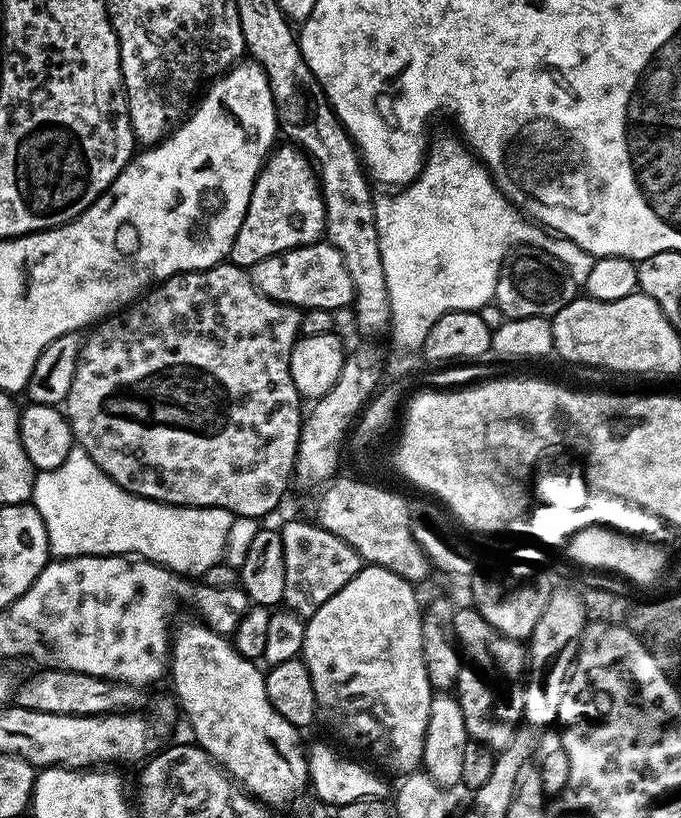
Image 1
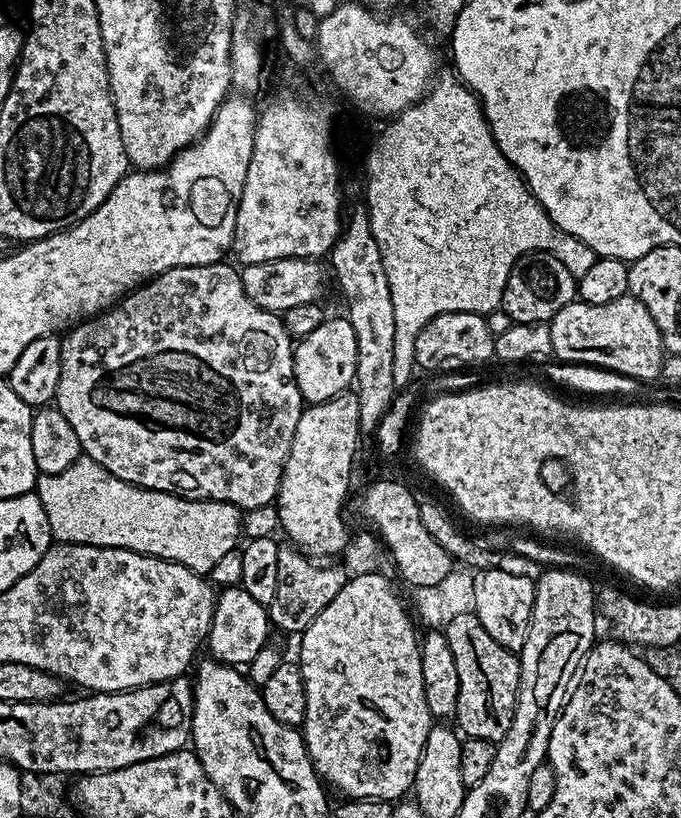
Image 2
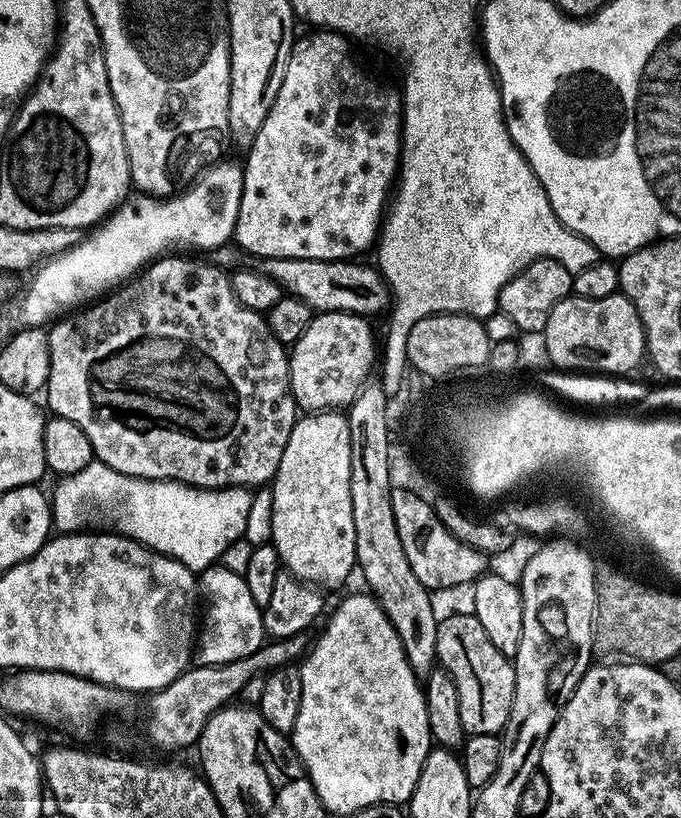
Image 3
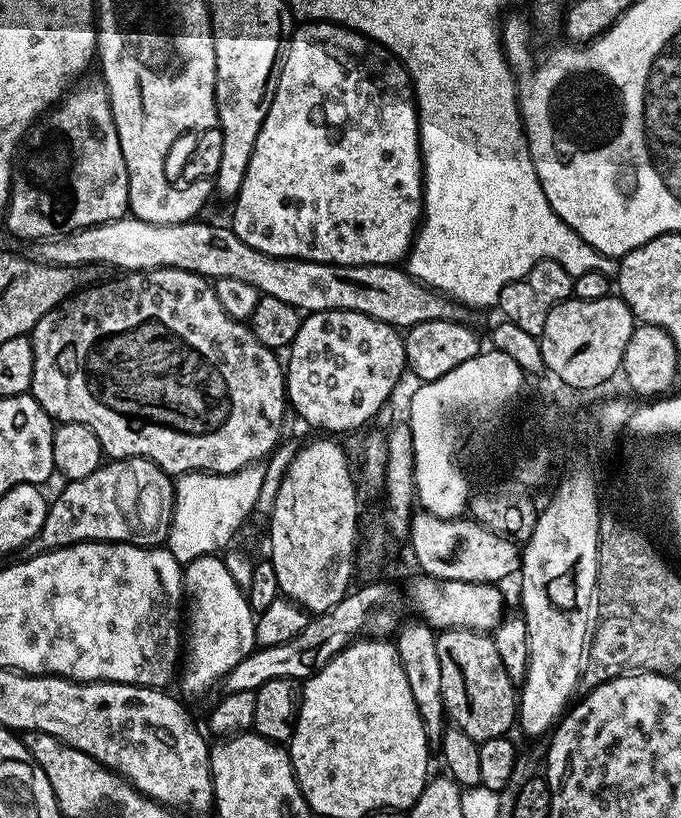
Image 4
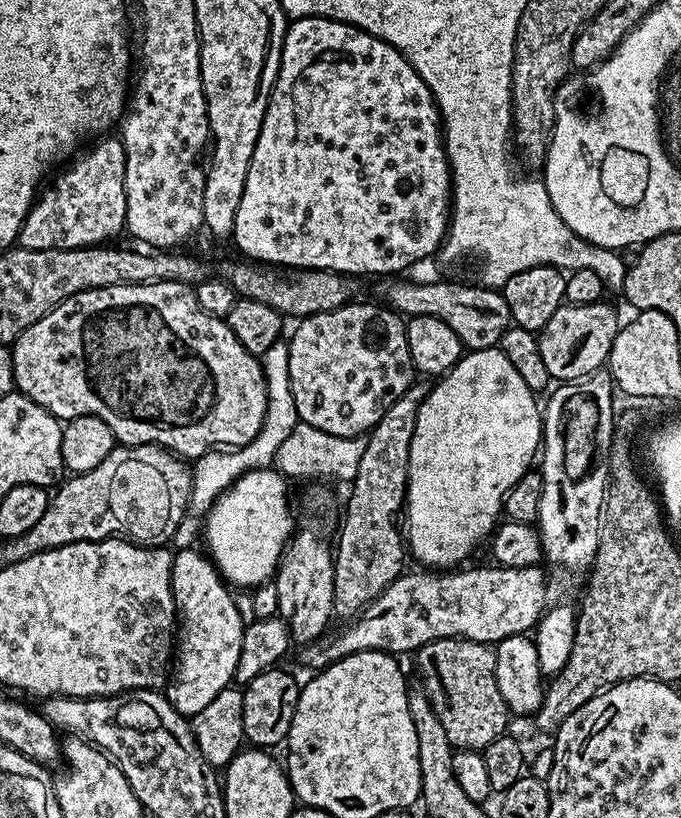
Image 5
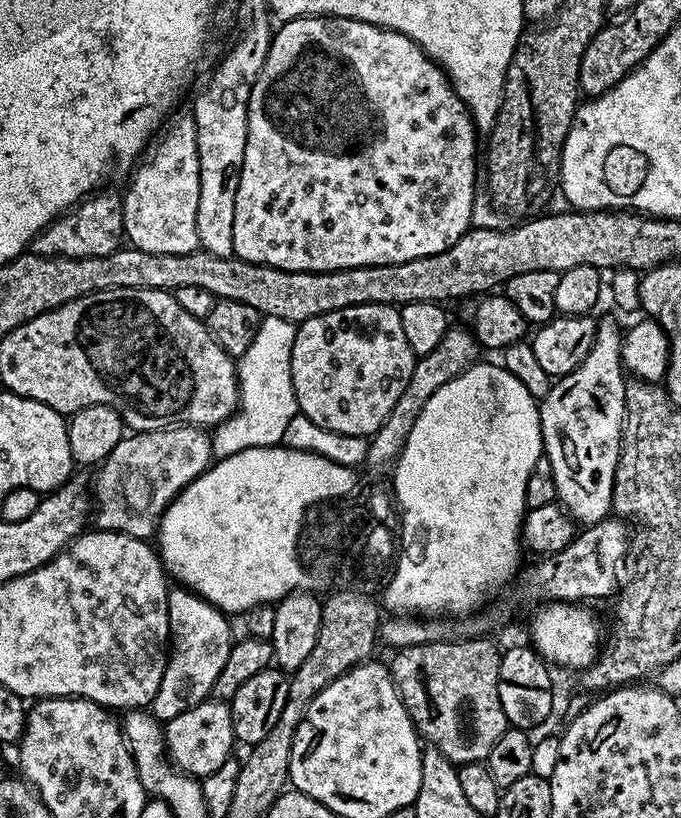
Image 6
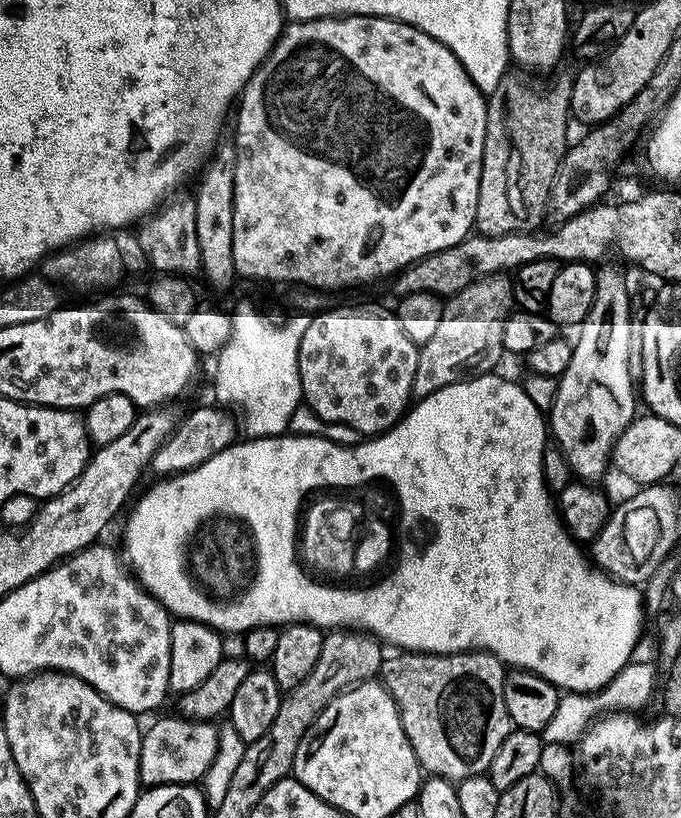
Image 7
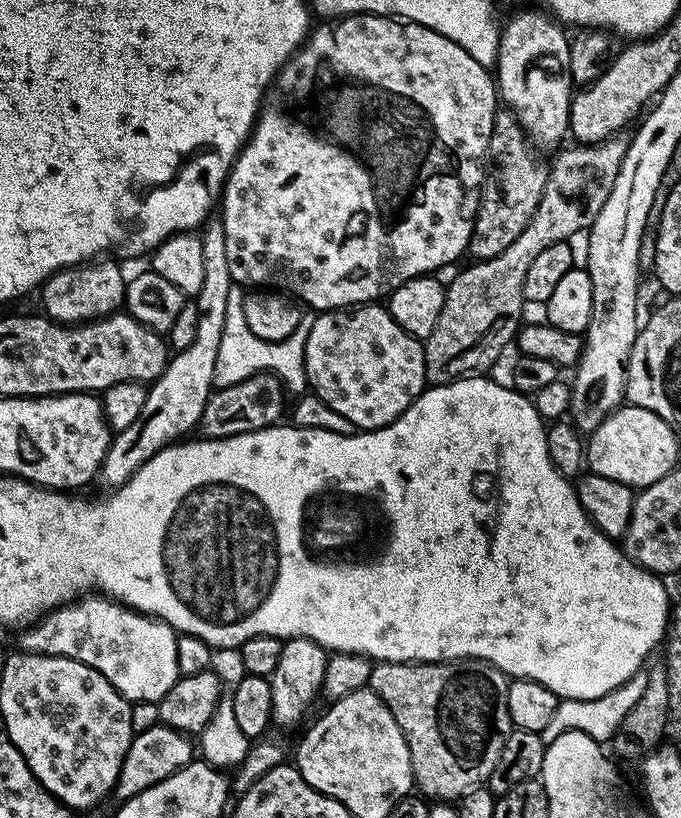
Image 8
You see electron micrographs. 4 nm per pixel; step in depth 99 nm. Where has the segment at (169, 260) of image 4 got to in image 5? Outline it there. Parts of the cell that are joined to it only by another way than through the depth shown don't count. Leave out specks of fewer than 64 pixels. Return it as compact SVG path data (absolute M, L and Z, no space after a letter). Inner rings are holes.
M392 278L385 283L389 284L384 288L383 303L405 318L413 316L439 318L442 322L446 322L446 326L450 326L450 330L454 330L454 334L458 334L458 338L465 349L477 352L478 350L497 347L502 334L506 334L506 330L513 327L510 306L506 306L503 291L483 287L476 282L473 284L455 284L452 280L428 280L425 284L419 284L416 280L400 279L404 278Z

